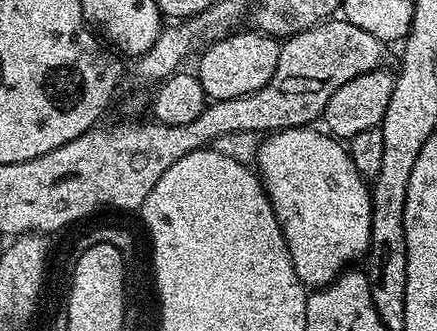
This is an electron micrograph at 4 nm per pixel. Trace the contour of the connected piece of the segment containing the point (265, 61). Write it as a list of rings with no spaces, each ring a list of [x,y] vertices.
[[[249,28],[246,34],[233,33],[235,32],[226,33],[210,41],[196,59],[198,62],[195,73],[203,84],[206,99],[231,100],[259,92],[259,88],[263,88],[263,84],[271,80],[275,64],[279,64],[281,42],[274,35],[262,34],[253,28]]]

